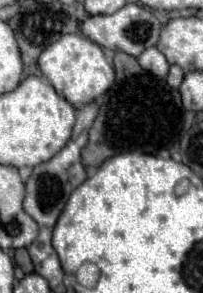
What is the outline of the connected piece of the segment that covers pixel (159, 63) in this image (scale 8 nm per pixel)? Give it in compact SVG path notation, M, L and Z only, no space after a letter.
M156 47L146 49L146 51L138 57L138 63L140 63L142 69L146 69L146 71L154 73L156 77L162 77L162 79L166 77L168 67L170 67L170 63L166 61L166 57L164 57Z

